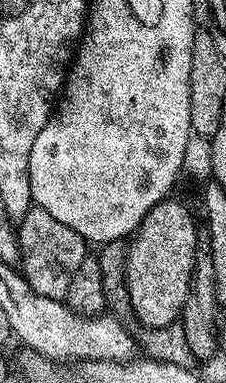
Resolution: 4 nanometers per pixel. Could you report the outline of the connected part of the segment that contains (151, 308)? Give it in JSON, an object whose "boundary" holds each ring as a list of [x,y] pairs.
{"boundary":[[[164,200],[155,205],[145,216],[145,220],[141,220],[127,246],[127,291],[131,313],[140,326],[169,326],[178,323],[190,288],[199,230],[195,226],[194,216],[181,203],[171,201]]]}

